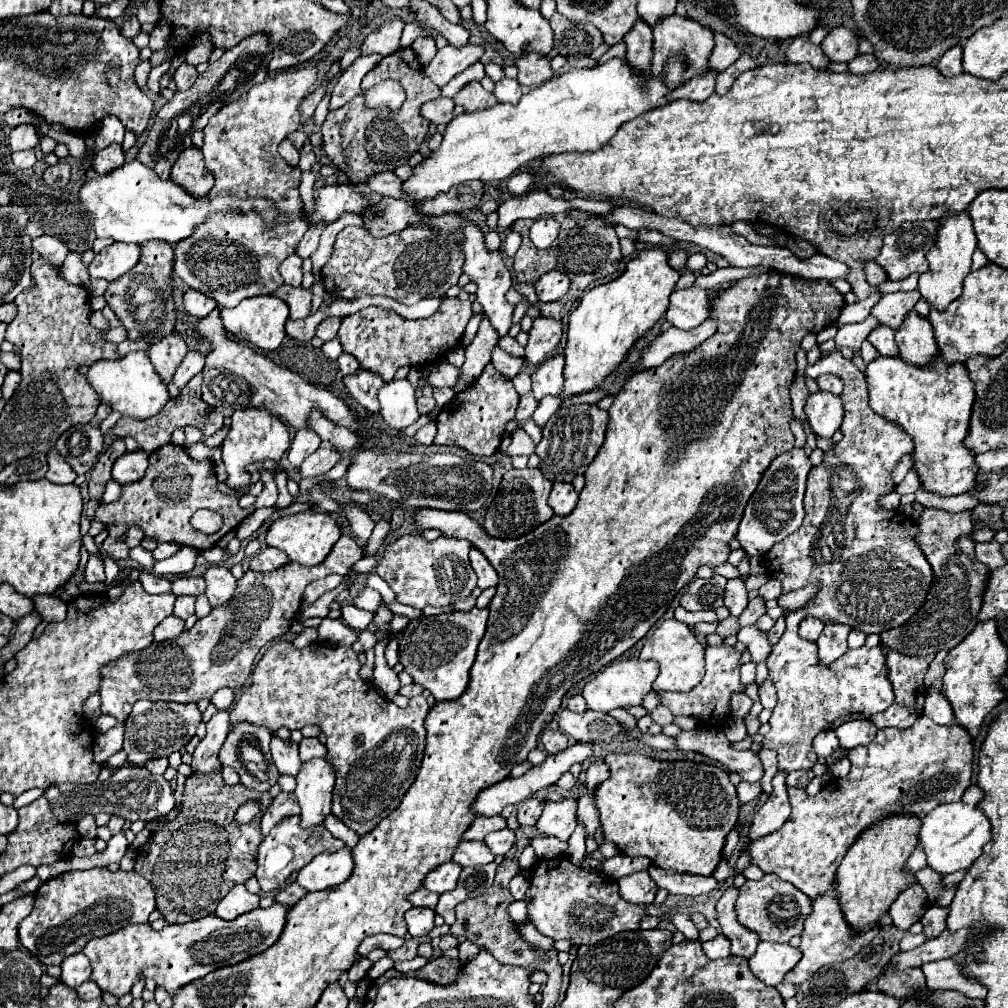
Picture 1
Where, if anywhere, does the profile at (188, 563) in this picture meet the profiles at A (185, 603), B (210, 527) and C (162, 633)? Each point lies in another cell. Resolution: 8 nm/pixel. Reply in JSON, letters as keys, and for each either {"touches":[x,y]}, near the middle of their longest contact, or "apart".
{"A":"apart","B":"apart","C":"apart"}

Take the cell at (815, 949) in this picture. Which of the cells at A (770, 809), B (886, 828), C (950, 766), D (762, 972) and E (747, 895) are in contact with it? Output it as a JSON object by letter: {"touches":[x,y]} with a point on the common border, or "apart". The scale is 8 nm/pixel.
{"A":"apart","B":{"touches":[845,919]},"C":{"touches":[825,892]},"D":{"touches":[795,964]},"E":{"touches":[806,917]}}

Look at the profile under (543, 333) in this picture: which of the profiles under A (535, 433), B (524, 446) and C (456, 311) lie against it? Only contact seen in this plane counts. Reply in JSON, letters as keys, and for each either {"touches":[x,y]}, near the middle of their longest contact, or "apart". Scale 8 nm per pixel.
{"A":"apart","B":"apart","C":"apart"}

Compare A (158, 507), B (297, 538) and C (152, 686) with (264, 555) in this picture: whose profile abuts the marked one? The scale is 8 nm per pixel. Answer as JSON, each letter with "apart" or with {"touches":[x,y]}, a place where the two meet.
{"A":"apart","B":{"touches":[282,550]},"C":{"touches":[270,571]}}

